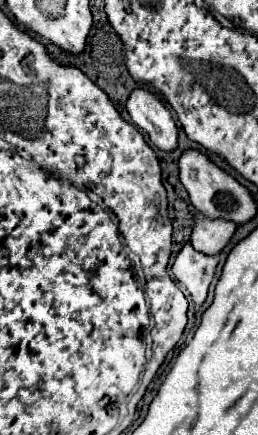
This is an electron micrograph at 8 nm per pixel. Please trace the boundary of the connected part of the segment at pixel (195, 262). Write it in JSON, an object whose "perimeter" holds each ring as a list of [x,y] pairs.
{"perimeter":[[[184,244],[180,254],[176,256],[172,272],[176,280],[180,280],[186,286],[196,308],[200,308],[208,296],[208,288],[212,284],[216,266],[218,266],[218,258],[204,256],[196,252],[190,244]]]}

